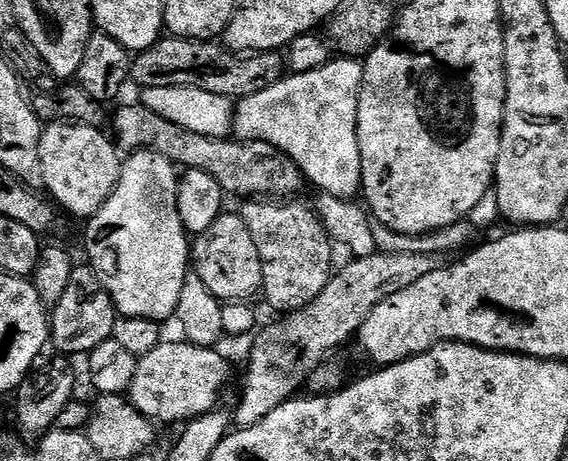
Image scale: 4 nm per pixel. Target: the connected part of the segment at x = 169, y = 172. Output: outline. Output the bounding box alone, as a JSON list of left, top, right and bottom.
[86,149,191,323]

